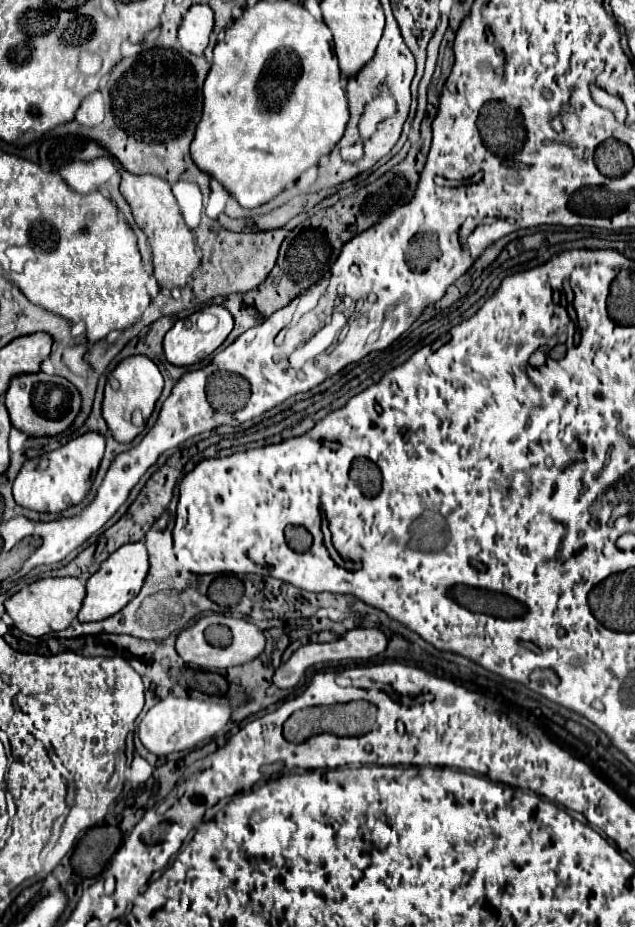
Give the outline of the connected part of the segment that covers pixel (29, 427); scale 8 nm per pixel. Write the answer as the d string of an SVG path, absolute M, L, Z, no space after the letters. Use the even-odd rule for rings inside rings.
M38 372L38 374L14 376L14 380L10 382L10 388L4 396L4 402L10 412L12 426L28 436L40 438L40 436L56 436L56 434L64 432L68 426L72 426L74 418L80 412L82 396L80 396L78 388L72 382L68 382L66 378L48 376L44 372Z

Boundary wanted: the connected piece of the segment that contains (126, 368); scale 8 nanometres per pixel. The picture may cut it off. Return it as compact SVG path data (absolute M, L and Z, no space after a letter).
M130 356L112 370L104 388L102 416L114 440L132 442L144 430L148 418L154 412L156 400L162 394L162 386L164 386L164 378L158 366L152 360L146 360L146 356Z

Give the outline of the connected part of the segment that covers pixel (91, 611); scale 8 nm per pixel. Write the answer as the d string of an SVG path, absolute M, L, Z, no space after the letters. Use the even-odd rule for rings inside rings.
M132 542L126 546L120 546L102 566L100 570L90 576L90 580L86 582L86 600L82 604L82 612L78 614L80 622L96 622L108 616L114 616L116 612L120 612L142 588L144 578L148 574L148 550L144 546L144 542Z

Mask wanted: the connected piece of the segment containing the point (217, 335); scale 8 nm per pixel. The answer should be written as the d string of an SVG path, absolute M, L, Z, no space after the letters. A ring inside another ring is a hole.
M207 306L199 313L197 325L200 327L200 330L196 328L196 318L198 318L198 314L192 314L192 316L184 318L184 320L178 320L170 328L170 332L166 334L166 338L164 338L164 354L166 354L166 360L170 364L174 364L174 366L192 366L192 364L198 364L200 360L204 360L206 356L210 356L228 338L228 334L234 328L232 316L222 306Z

